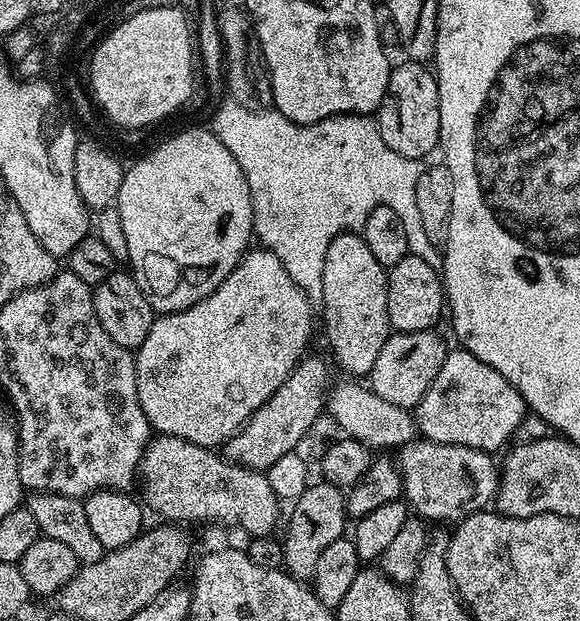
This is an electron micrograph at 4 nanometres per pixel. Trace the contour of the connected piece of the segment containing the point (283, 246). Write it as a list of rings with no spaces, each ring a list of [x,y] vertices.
[[[232,99],[222,100],[217,106],[211,128],[219,143],[223,143],[223,147],[235,155],[247,179],[256,240],[281,260],[287,275],[291,275],[291,279],[309,296],[310,301],[321,301],[323,259],[327,259],[327,247],[331,247],[331,239],[341,233],[361,230],[367,223],[367,215],[371,215],[377,205],[393,206],[395,215],[402,217],[411,226],[412,256],[426,259],[436,258],[436,253],[438,256],[438,246],[427,239],[415,204],[415,183],[419,183],[422,162],[412,161],[391,151],[391,147],[383,143],[383,135],[372,116],[341,113],[338,117],[328,117],[319,123],[300,125],[269,107],[249,109]]]

